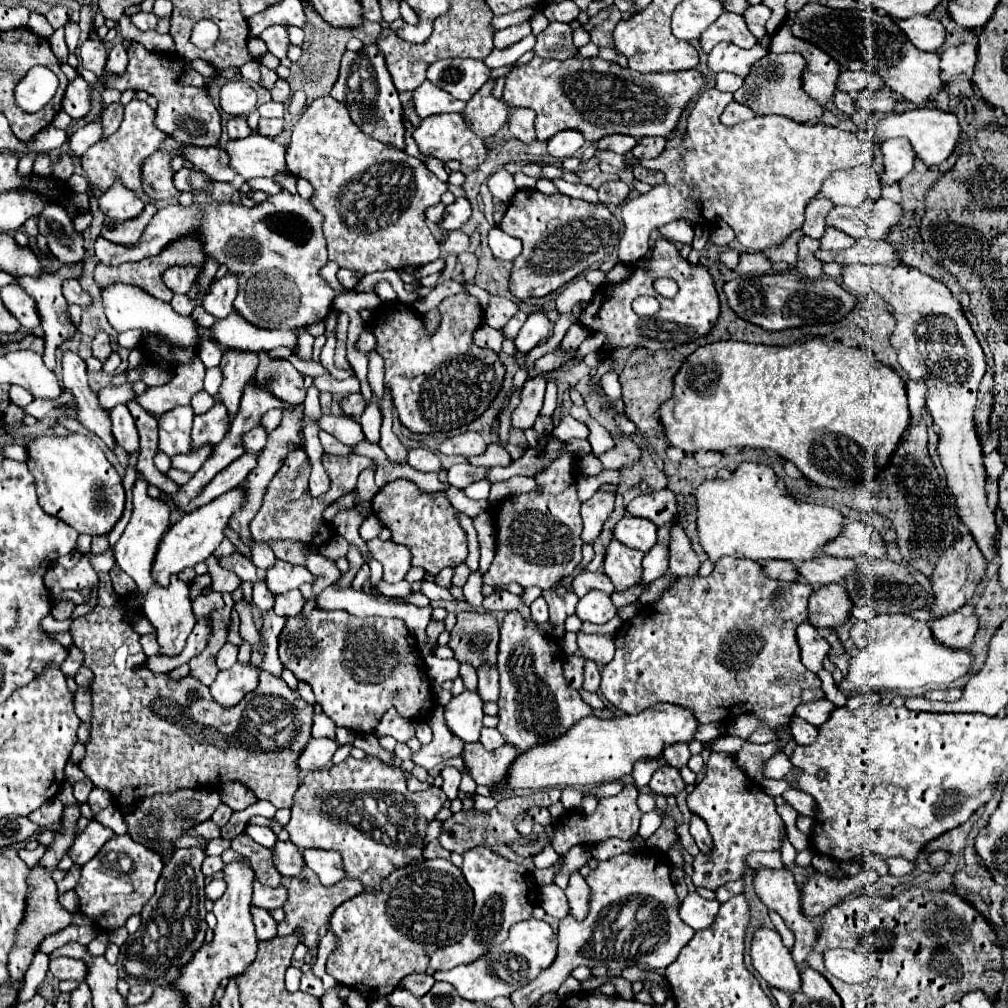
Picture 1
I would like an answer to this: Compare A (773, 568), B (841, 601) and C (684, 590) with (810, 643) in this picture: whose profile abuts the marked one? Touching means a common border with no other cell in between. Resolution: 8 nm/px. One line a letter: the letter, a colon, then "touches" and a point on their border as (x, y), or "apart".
A: apart
B: touches (811, 624)
C: touches (799, 649)

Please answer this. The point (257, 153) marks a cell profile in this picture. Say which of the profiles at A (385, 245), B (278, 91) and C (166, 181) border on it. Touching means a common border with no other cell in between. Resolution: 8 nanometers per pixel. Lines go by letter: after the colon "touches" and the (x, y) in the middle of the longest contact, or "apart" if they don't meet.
A: touches (286, 162)
B: apart
C: apart

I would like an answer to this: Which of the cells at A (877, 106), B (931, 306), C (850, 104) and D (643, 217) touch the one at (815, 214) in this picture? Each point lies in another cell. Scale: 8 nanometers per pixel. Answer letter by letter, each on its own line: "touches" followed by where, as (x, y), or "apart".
A: apart
B: apart
C: apart
D: touches (805, 209)

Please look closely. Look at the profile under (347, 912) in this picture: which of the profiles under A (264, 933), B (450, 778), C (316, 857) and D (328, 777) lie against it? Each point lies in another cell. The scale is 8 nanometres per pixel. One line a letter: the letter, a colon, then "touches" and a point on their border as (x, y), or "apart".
A: apart
B: apart
C: apart
D: touches (390, 874)

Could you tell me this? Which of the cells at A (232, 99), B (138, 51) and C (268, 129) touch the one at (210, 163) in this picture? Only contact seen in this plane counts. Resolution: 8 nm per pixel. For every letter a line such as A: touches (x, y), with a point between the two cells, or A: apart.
A: apart
B: touches (201, 146)
C: apart

